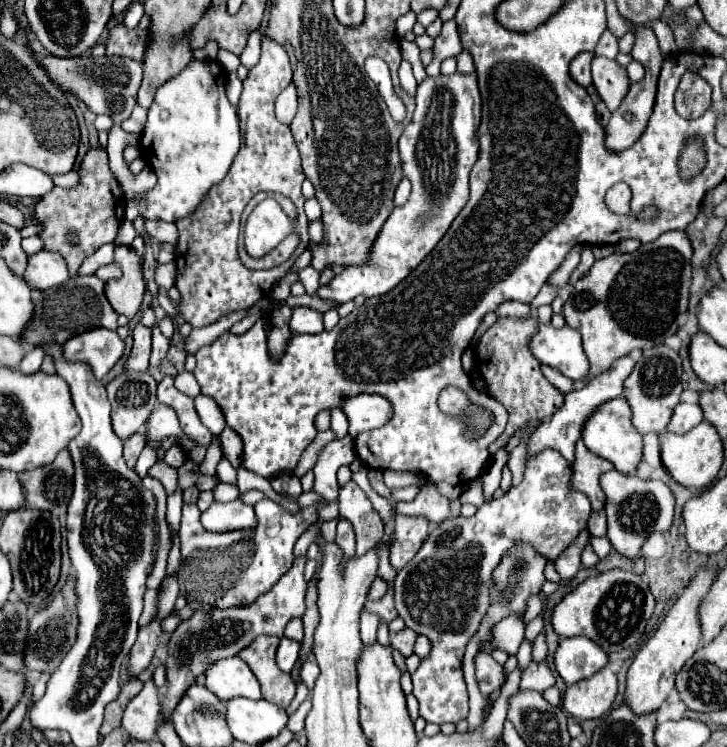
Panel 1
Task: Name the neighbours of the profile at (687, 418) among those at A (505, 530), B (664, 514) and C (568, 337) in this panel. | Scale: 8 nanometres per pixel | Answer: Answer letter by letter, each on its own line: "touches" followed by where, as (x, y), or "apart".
A: apart
B: apart
C: apart

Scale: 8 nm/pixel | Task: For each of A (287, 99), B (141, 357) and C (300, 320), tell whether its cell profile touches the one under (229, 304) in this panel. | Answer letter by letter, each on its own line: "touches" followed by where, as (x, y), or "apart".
A: touches (275, 108)
B: apart
C: apart

